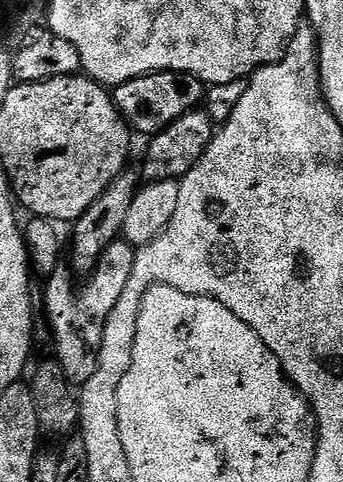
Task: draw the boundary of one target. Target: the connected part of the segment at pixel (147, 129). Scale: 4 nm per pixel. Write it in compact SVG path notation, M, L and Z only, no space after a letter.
M154 71L152 75L140 75L137 79L112 88L113 104L125 116L125 122L134 132L144 137L159 134L167 125L179 121L183 113L198 110L202 106L201 98L207 91L206 84L193 75L181 71Z

